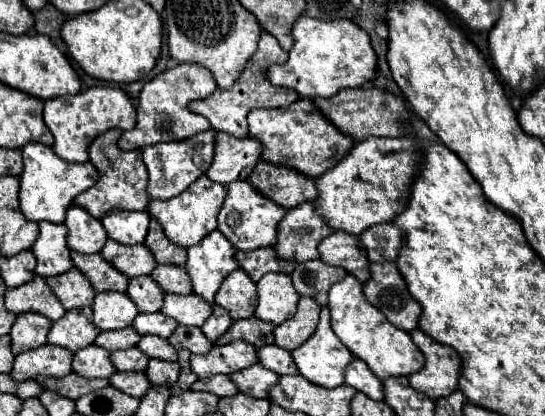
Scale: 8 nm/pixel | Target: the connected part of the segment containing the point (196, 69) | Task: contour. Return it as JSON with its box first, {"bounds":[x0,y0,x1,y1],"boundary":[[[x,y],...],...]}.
{"bounds":[118,63,216,151],"boundary":[[[182,63],[174,69],[166,69],[152,81],[148,81],[140,95],[138,95],[138,121],[132,131],[124,131],[118,139],[118,147],[122,151],[142,149],[146,145],[154,145],[160,141],[182,141],[188,137],[194,137],[198,133],[204,133],[210,129],[210,121],[204,117],[192,113],[188,109],[188,103],[194,99],[204,99],[210,93],[214,93],[216,83],[208,69],[194,65],[194,63]]]}

